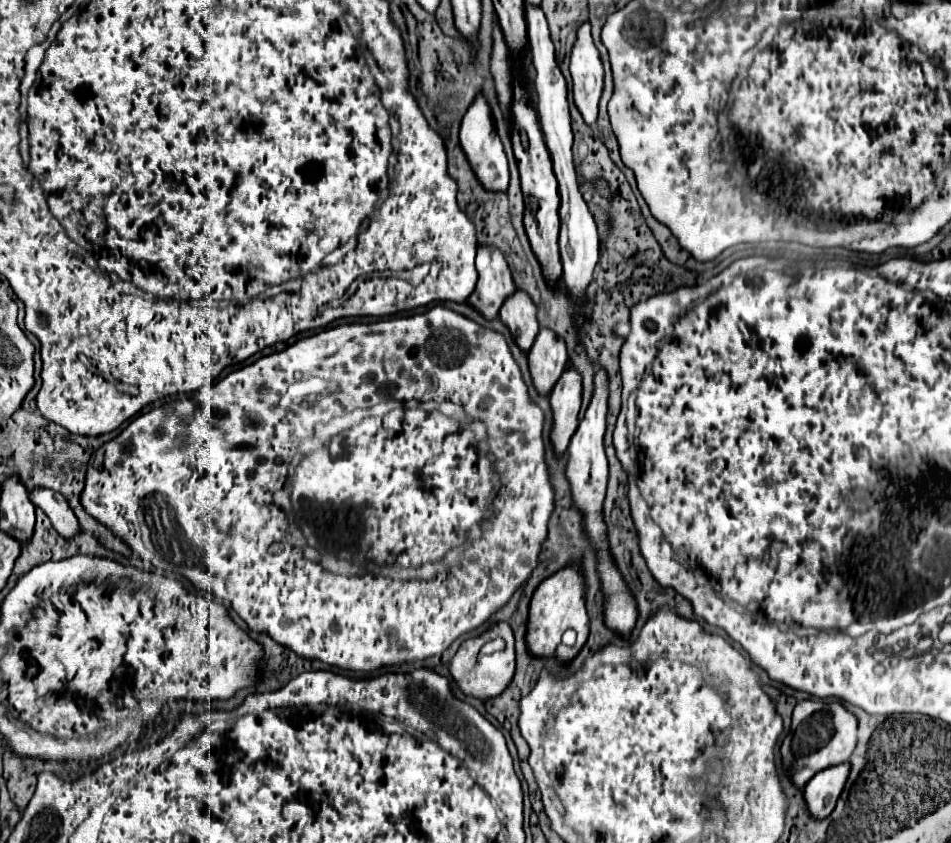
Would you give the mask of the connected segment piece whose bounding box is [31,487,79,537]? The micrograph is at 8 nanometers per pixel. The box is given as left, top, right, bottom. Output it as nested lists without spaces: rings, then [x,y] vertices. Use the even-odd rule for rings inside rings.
[[[39,487],[31,493],[31,501],[35,507],[39,507],[47,513],[47,517],[51,519],[57,533],[61,533],[63,537],[73,537],[73,533],[77,533],[77,529],[79,529],[77,517],[61,493]]]

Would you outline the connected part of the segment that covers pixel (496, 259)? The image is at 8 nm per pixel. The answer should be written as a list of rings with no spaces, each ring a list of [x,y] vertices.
[[[479,247],[475,265],[479,281],[467,303],[475,311],[479,311],[487,321],[493,321],[499,315],[499,309],[505,303],[505,299],[515,293],[513,277],[499,249]]]

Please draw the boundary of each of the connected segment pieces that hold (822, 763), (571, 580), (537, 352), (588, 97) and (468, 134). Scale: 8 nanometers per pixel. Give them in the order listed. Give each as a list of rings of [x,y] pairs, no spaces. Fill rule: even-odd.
[[[807,699],[795,705],[791,729],[783,737],[779,753],[783,767],[789,771],[791,783],[803,789],[803,785],[807,785],[807,781],[815,773],[849,761],[855,743],[857,743],[857,719],[839,703],[839,699]]]
[[[569,565],[555,575],[547,577],[533,593],[531,603],[529,603],[529,619],[527,619],[527,651],[533,657],[553,657],[557,663],[569,663],[575,659],[583,643],[587,641],[589,635],[589,617],[585,609],[585,585],[583,585],[583,575],[581,567]],[[571,627],[577,631],[577,643],[575,647],[563,647],[561,645],[561,635],[563,631]]]
[[[541,329],[531,351],[527,353],[533,387],[539,395],[549,395],[567,365],[567,351],[553,331]]]
[[[583,23],[577,29],[577,39],[571,49],[569,71],[573,77],[573,101],[587,125],[597,121],[597,105],[603,91],[603,63],[591,39],[591,25]]]
[[[479,95],[475,99],[475,103],[469,107],[469,111],[465,113],[463,123],[461,123],[461,131],[459,131],[459,143],[461,143],[461,149],[473,169],[477,181],[481,183],[481,187],[487,191],[507,191],[509,165],[507,165],[507,157],[503,153],[503,145],[499,141],[499,135],[495,133],[489,105],[483,95]]]

